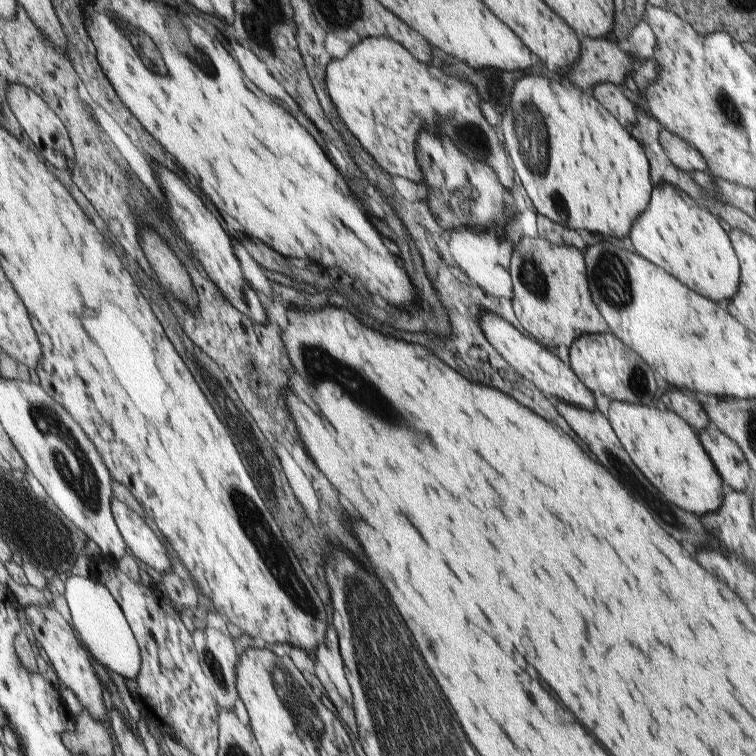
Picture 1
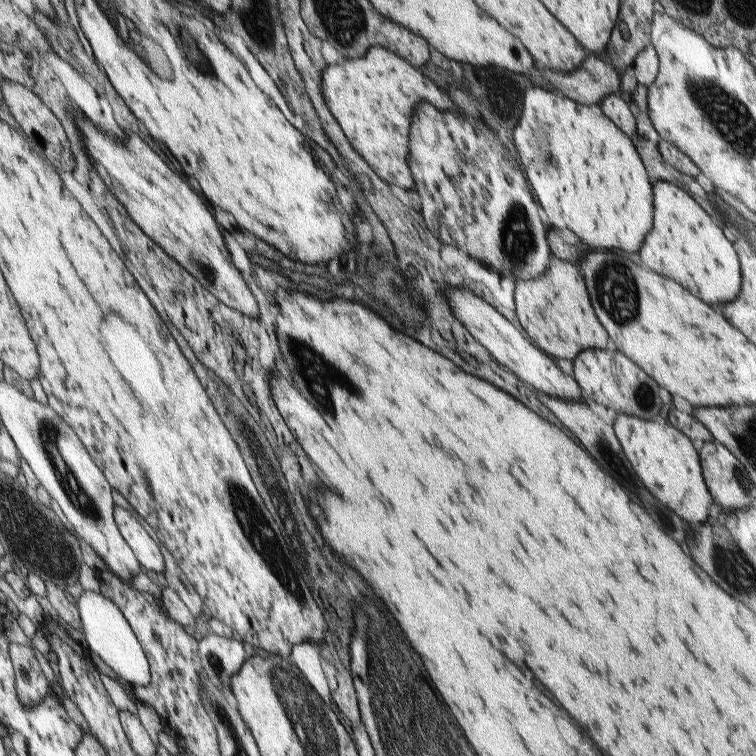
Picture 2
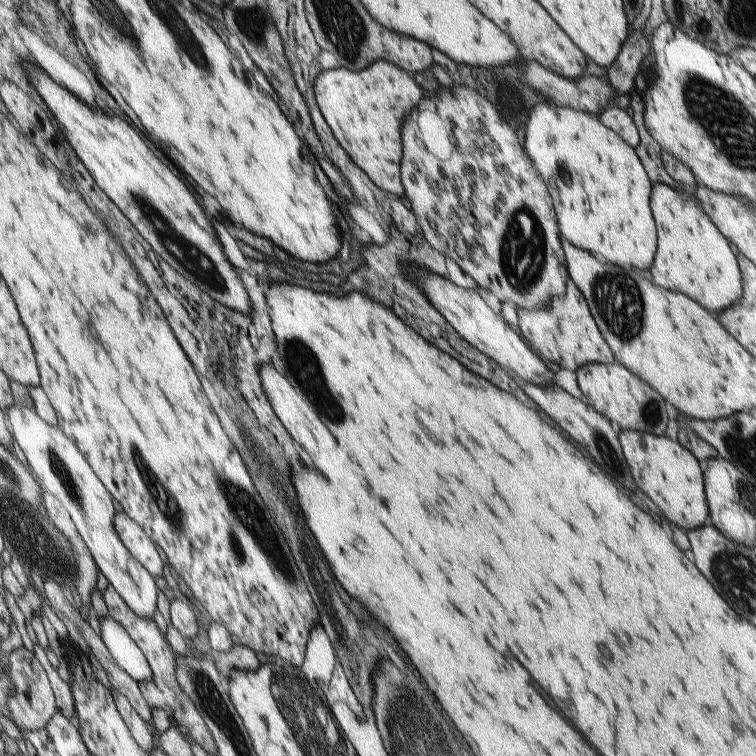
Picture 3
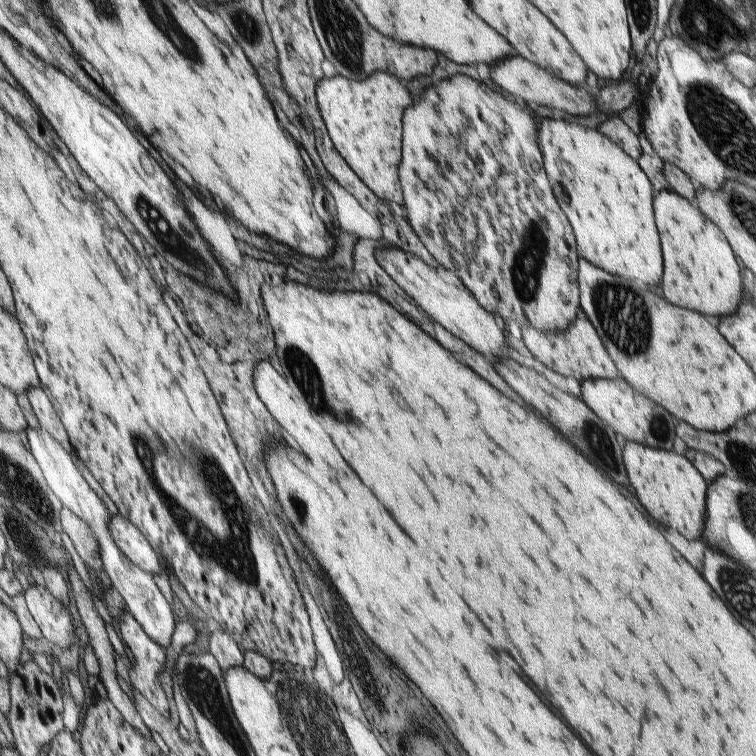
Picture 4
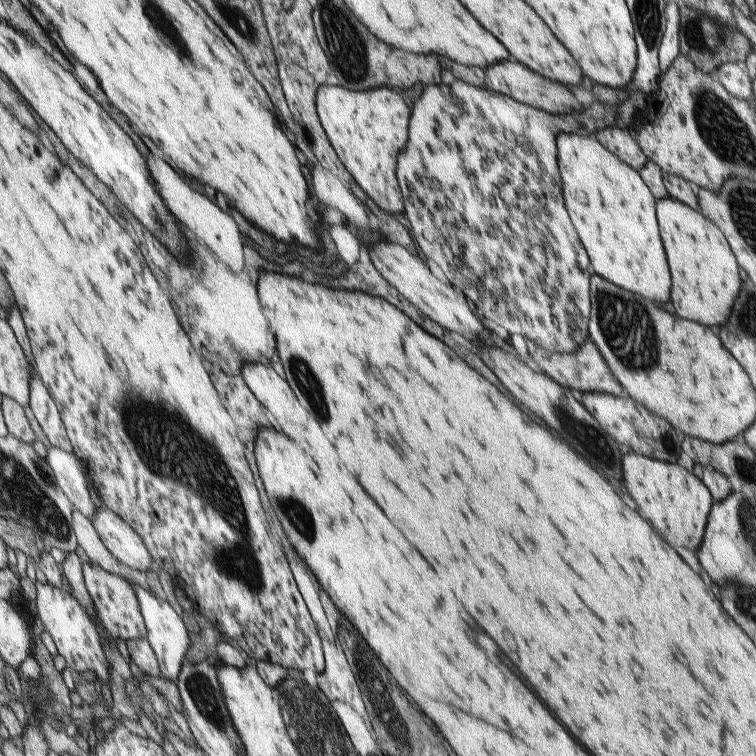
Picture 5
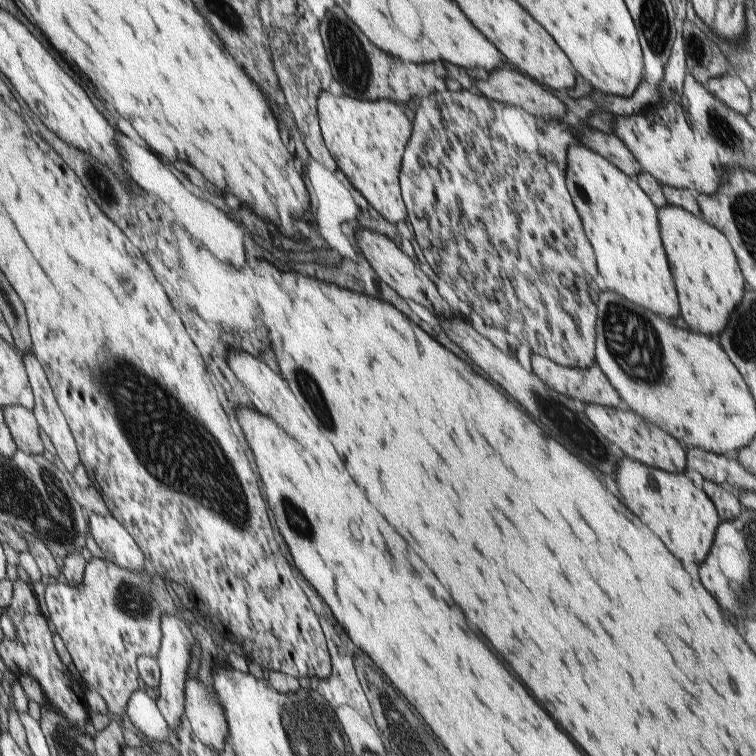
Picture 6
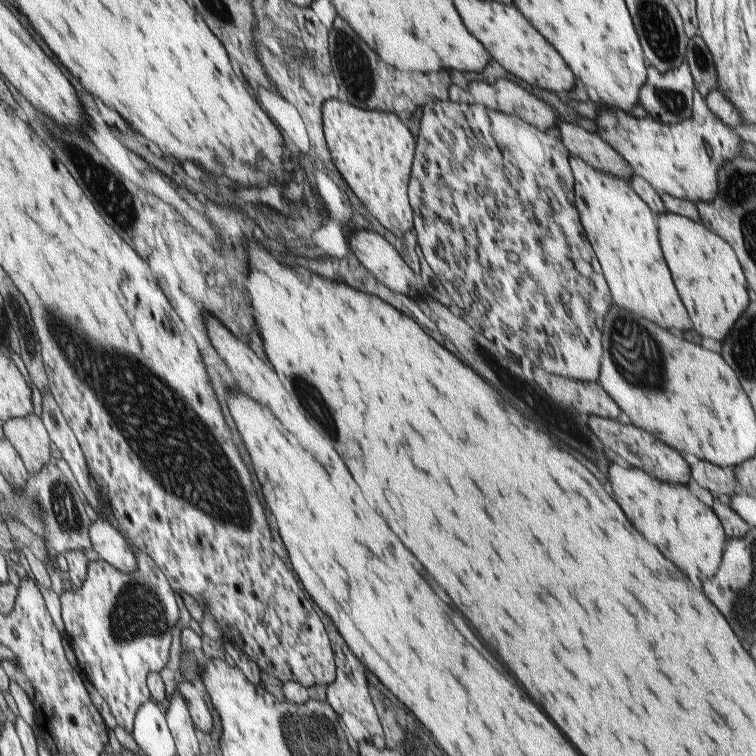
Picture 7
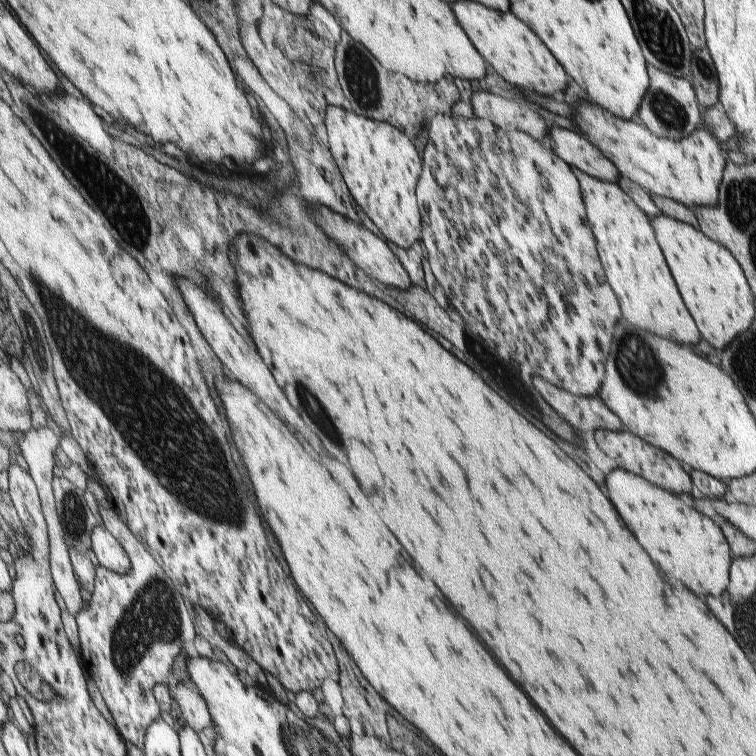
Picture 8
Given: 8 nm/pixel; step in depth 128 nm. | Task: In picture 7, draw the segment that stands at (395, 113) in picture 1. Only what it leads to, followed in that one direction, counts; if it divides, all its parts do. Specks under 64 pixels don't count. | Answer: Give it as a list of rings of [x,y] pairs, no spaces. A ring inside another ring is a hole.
[[[338,99],[325,100],[321,108],[323,133],[333,163],[368,212],[398,238],[412,230],[408,178],[414,160],[414,138],[394,113],[361,109]]]

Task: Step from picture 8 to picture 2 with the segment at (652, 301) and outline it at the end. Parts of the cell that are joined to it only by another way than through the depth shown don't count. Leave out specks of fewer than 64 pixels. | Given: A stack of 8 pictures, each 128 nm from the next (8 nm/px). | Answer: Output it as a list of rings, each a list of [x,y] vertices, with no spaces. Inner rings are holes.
[[[539,87],[527,88],[522,105],[520,122],[514,128],[514,144],[516,144],[519,163],[522,162],[522,168],[528,174],[537,205],[541,208],[540,212],[544,214],[544,216],[541,214],[541,218],[545,222],[545,226],[552,227],[555,230],[568,228],[578,236],[581,242],[587,245],[590,244],[596,250],[620,251],[622,254],[641,252],[642,244],[645,244],[646,236],[652,230],[652,184],[650,184],[650,178],[648,178],[648,170],[644,167],[631,138],[606,116],[599,104],[580,104],[577,101],[567,99],[566,96],[559,96],[553,90],[548,91]]]

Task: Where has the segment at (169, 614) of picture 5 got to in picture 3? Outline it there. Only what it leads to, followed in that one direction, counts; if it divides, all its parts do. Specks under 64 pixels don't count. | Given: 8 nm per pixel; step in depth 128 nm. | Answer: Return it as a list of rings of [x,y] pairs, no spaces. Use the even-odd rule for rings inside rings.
[[[14,404],[8,410],[9,424],[14,439],[24,451],[44,490],[52,492],[70,512],[82,538],[90,546],[94,558],[114,587],[136,614],[156,618],[162,583],[130,551],[117,530],[116,502],[105,481],[90,466],[85,453],[69,438],[61,427],[44,420],[32,405]]]

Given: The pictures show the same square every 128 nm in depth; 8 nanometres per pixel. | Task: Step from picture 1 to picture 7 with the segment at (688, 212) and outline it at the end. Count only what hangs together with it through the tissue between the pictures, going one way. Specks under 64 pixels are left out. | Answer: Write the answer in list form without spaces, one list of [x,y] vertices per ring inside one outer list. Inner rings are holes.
[[[664,212],[658,216],[658,238],[694,330],[702,336],[724,340],[749,307],[748,284],[736,252],[730,243],[713,233],[701,221],[693,221],[676,213]]]

